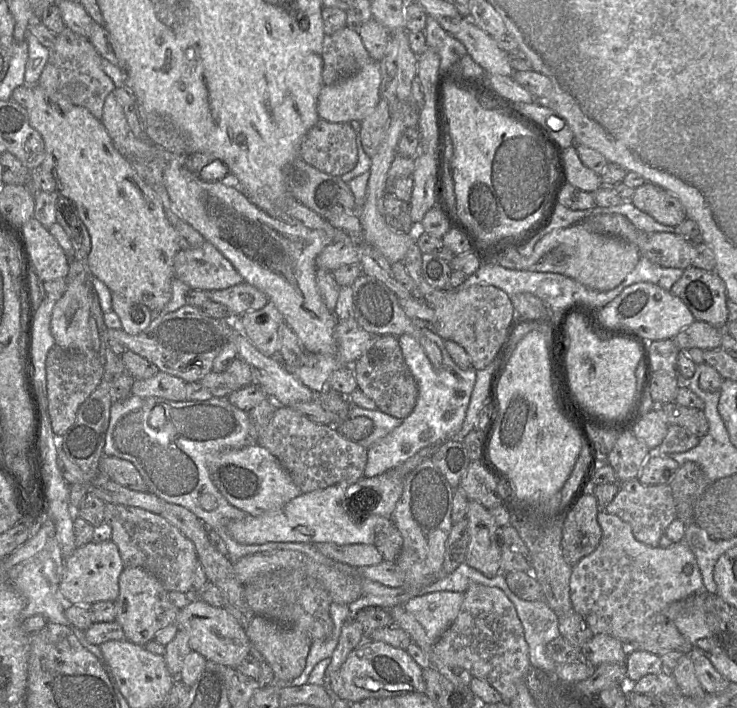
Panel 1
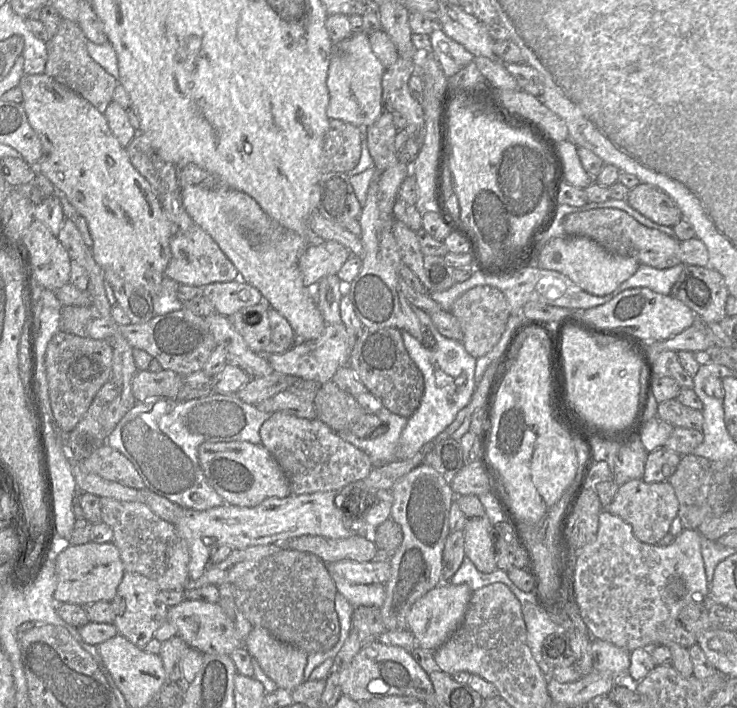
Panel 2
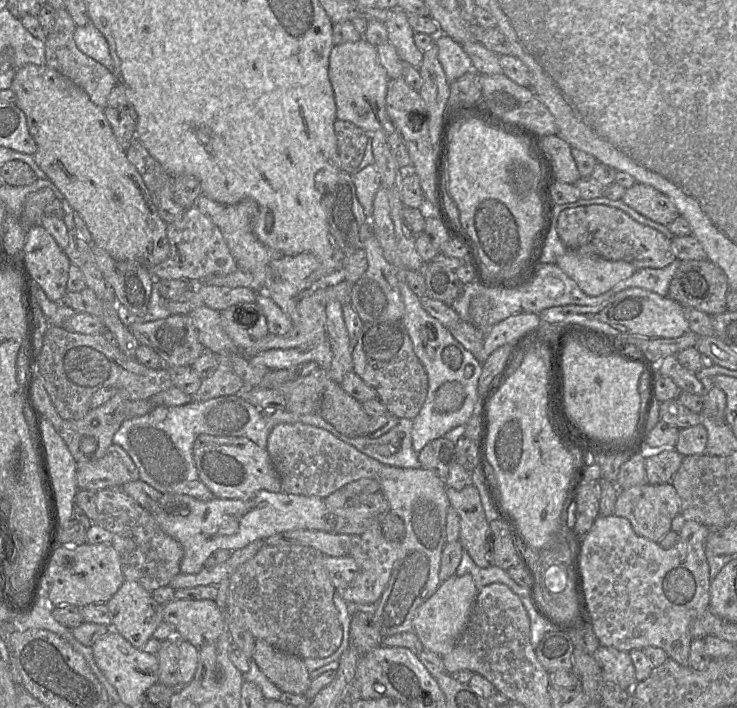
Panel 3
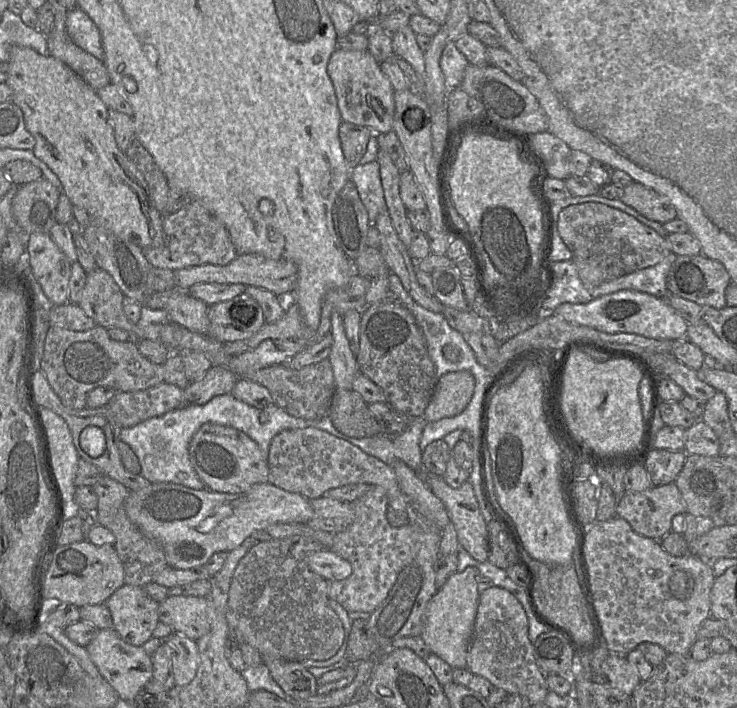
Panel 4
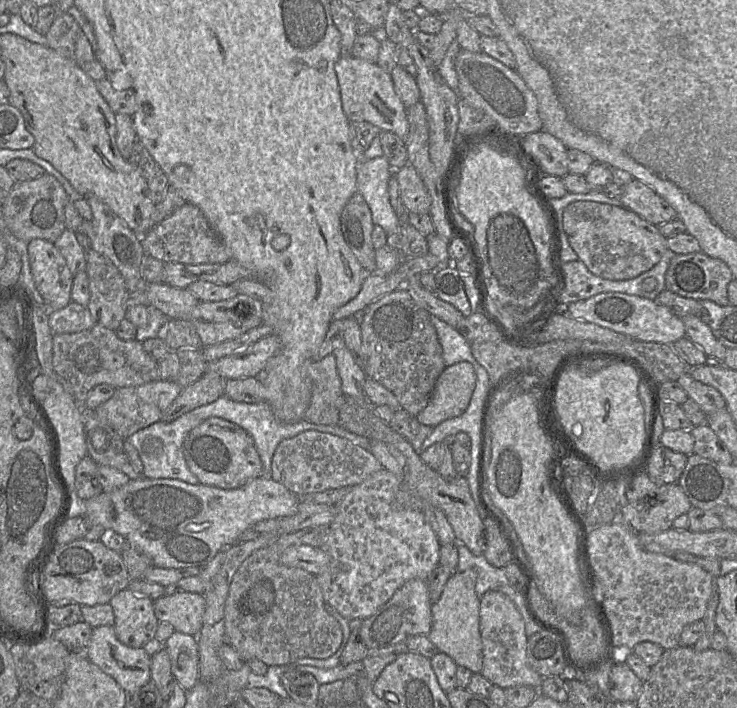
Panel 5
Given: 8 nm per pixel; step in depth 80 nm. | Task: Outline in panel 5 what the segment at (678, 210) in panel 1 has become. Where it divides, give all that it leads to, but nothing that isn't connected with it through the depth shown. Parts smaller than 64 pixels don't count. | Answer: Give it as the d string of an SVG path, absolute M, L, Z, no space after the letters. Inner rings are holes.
M636 179L623 187L620 202L623 207L655 226L678 218L675 209L665 199Z

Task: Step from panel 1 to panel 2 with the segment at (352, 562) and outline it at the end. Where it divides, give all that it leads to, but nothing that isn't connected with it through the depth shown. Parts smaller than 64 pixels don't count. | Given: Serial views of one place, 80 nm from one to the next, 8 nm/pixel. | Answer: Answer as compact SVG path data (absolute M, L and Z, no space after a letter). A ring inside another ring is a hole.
M302 535L273 543L280 548L288 548L317 555L325 563L341 560L370 562L377 555L377 547L372 540L352 535L343 539L322 536Z

